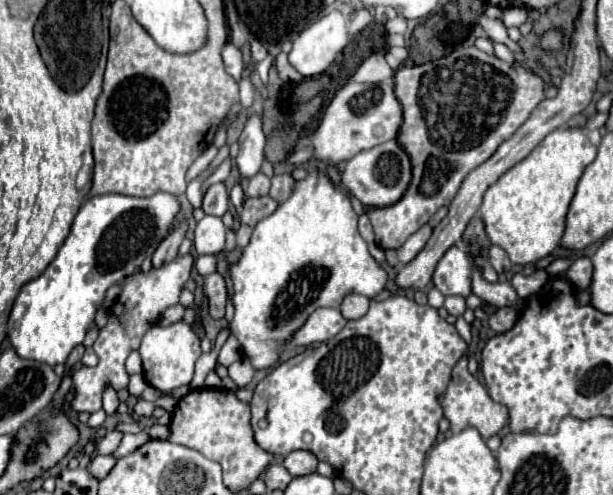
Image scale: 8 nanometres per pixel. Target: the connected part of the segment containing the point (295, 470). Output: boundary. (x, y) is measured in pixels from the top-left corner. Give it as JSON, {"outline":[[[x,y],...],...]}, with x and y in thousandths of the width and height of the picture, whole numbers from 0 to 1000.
{"outline":[[[476,911],[463,927],[463,943],[470,947],[470,956],[476,964],[493,964],[493,960],[512,956],[515,952],[515,939],[519,939],[519,927],[506,911]]]}

